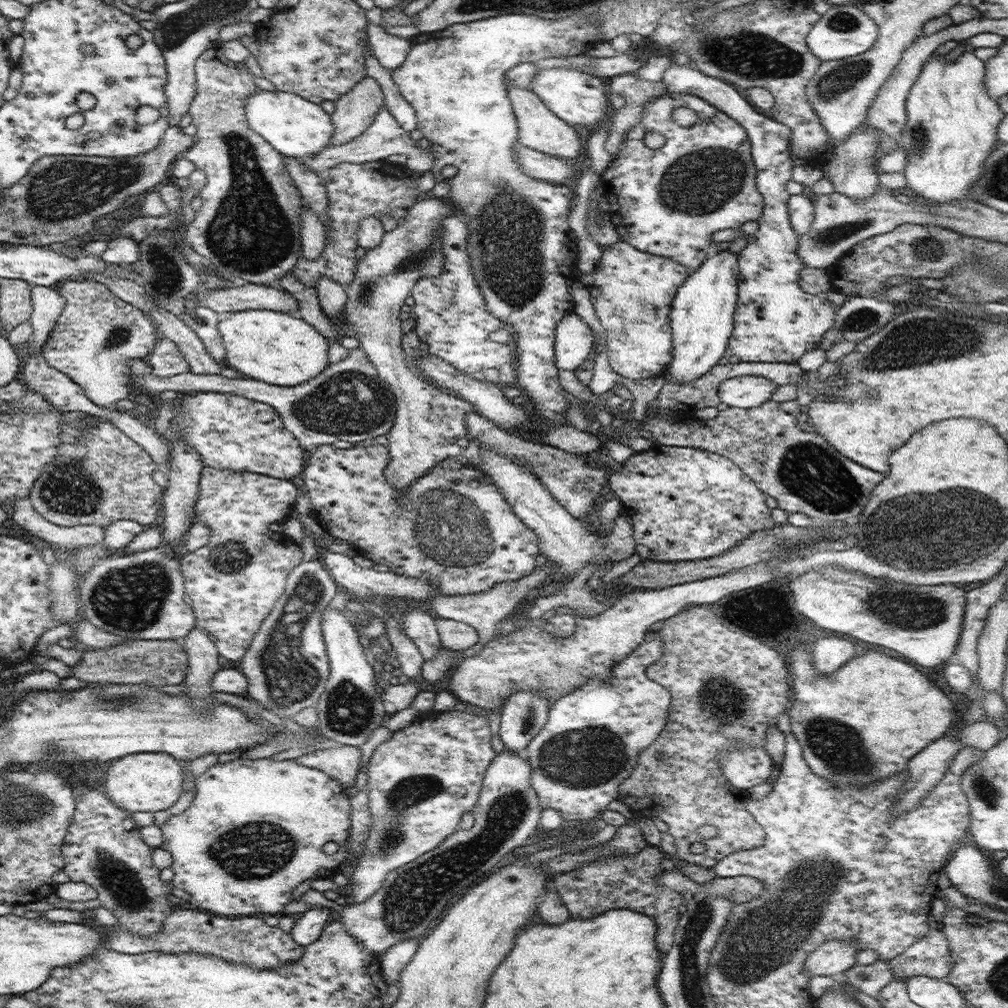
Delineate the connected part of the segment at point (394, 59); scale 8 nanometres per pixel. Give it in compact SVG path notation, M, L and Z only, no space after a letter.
M369 21L366 32L371 52L383 68L393 71L406 61L411 48L411 40L392 35L386 32L382 24L376 25Z

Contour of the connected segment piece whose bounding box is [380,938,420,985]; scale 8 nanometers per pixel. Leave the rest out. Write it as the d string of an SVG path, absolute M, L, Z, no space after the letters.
M406 939L388 947L386 952L380 956L380 969L386 979L386 984L396 984L400 980L400 973L412 960L419 947L418 939Z

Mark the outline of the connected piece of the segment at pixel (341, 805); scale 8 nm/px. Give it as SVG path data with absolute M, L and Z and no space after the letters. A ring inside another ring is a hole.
M264 756L260 759L239 759L230 762L217 762L210 766L204 773L195 778L195 798L190 806L177 814L174 819L168 818L160 827L163 834L163 841L159 848L168 850L172 855L172 865L170 868L174 872L171 880L174 889L184 890L190 896L190 903L194 904L206 912L216 913L218 915L254 915L258 912L266 912L271 915L282 915L284 908L289 902L292 902L293 890L305 880L313 880L318 878L318 872L323 867L325 870L330 870L326 875L331 875L332 872L338 872L339 865L346 860L349 854L348 847L346 847L347 838L351 833L351 798L338 780L334 780L332 776L328 776L326 772L318 770L317 768L310 768L304 766L296 759L288 760L273 760L270 756ZM260 824L274 824L274 826L282 826L282 828L260 828ZM336 844L338 851L334 855L326 854L325 845Z

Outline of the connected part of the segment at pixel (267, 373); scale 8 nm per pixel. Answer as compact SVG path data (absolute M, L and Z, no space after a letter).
M240 310L221 316L217 328L224 343L225 365L250 378L276 386L296 386L320 376L329 366L329 341L296 313Z

